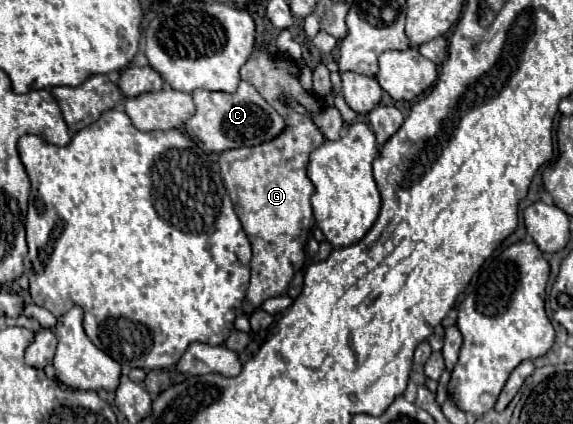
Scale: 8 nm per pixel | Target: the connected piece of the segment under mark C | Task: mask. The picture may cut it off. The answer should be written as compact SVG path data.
M239 84L237 92L209 92L209 90L193 90L195 114L185 122L187 134L201 142L207 152L225 152L239 146L255 146L275 138L283 128L283 118L259 96L259 92L251 84Z

